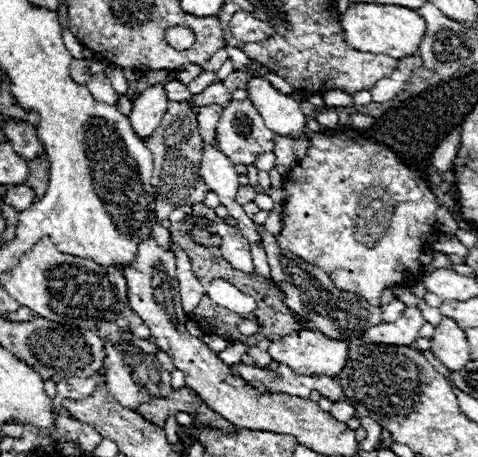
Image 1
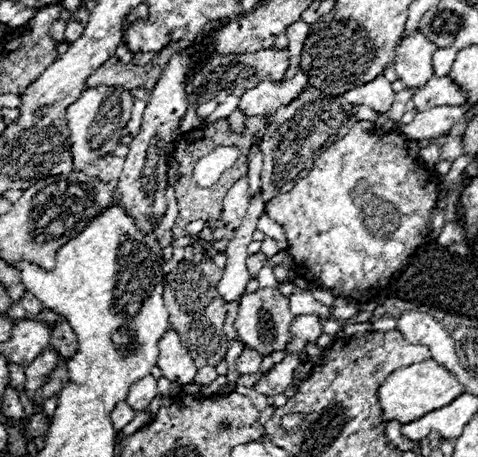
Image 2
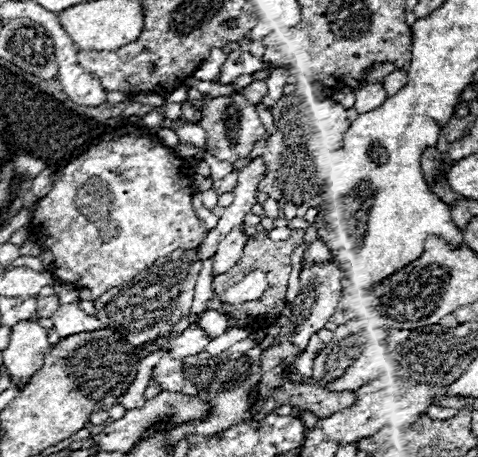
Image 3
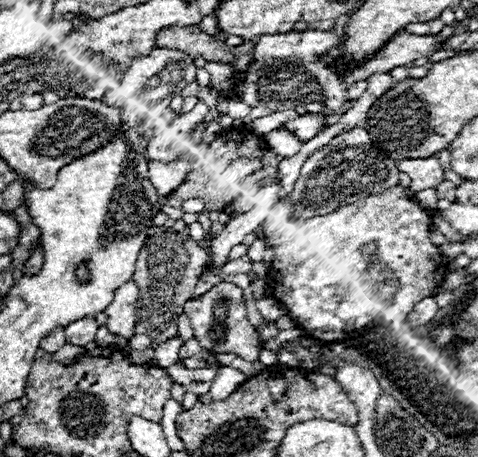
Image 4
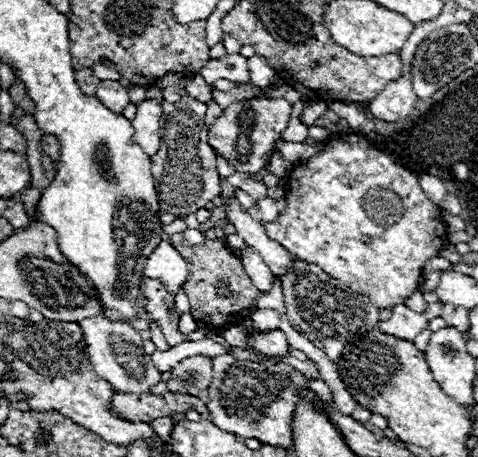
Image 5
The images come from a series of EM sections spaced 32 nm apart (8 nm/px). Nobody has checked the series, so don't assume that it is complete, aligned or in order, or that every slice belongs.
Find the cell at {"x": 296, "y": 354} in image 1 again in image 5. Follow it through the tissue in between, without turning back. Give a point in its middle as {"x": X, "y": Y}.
{"x": 274, "y": 342}

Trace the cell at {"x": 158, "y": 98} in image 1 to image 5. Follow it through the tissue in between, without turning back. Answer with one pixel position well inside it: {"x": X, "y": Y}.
{"x": 147, "y": 124}

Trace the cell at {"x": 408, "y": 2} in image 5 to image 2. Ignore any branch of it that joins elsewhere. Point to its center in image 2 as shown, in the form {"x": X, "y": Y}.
{"x": 449, "y": 420}

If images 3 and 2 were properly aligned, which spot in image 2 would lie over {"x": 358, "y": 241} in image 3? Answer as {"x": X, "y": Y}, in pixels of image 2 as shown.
{"x": 120, "y": 251}

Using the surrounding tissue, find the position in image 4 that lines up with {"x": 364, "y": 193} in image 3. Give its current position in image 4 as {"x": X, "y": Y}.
{"x": 104, "y": 240}

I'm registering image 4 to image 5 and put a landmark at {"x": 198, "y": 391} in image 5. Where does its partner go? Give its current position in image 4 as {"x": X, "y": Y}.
{"x": 235, "y": 65}

